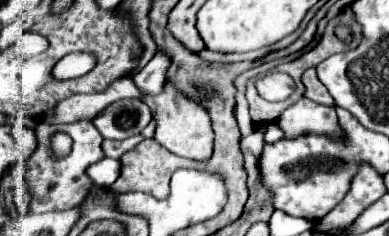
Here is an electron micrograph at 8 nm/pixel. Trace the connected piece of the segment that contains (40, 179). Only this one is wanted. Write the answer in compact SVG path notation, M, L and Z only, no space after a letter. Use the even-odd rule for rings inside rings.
M78 120L78 122L72 122L72 124L58 124L58 126L40 121L40 124L36 126L36 140L38 140L38 146L24 164L28 168L24 172L24 178L26 178L26 182L30 186L30 194L32 194L30 212L66 210L66 208L80 204L88 196L88 190L92 186L92 180L86 178L88 166L92 166L94 162L104 158L102 148L100 148L104 138L98 134L98 130L94 130L94 124L90 120ZM46 132L66 132L66 134L70 134L72 140L74 140L72 152L62 160L56 160L56 162L50 160L50 154L46 152Z

